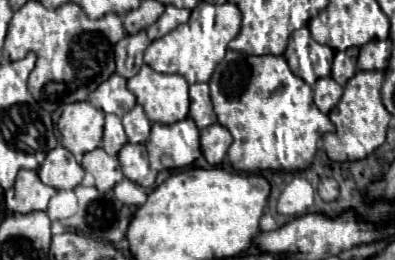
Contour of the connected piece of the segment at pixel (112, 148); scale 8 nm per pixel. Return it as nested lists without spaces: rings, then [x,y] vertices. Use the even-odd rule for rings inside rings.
[[[106,115],[104,125],[104,137],[102,137],[102,149],[108,155],[116,155],[126,143],[126,133],[122,127],[122,121],[118,115]]]

